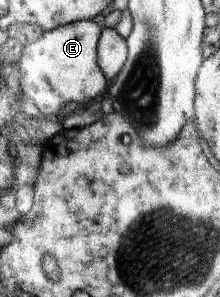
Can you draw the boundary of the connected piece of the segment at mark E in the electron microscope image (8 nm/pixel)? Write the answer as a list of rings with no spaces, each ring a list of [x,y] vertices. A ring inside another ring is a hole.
[[[76,21],[62,25],[43,35],[22,49],[19,71],[21,93],[44,114],[54,117],[70,102],[89,104],[101,99],[110,87],[110,81],[98,65],[98,44],[103,29],[94,21]]]

